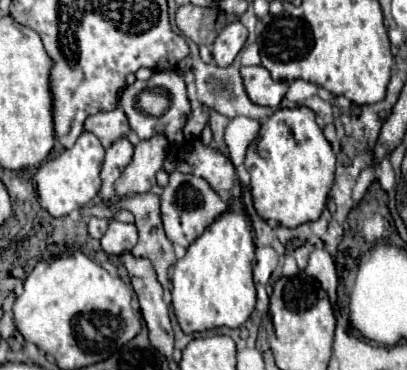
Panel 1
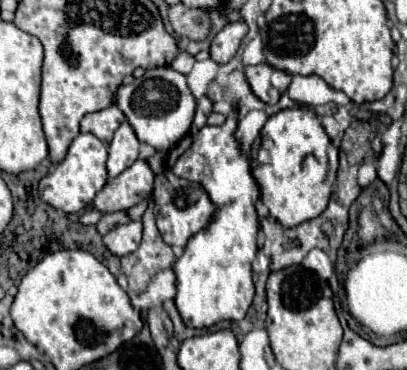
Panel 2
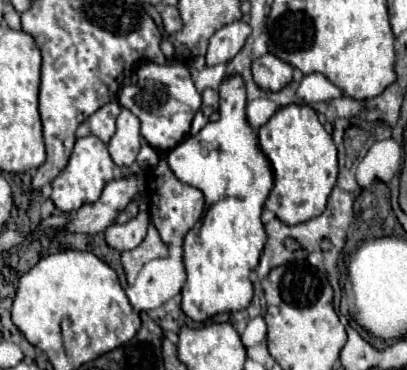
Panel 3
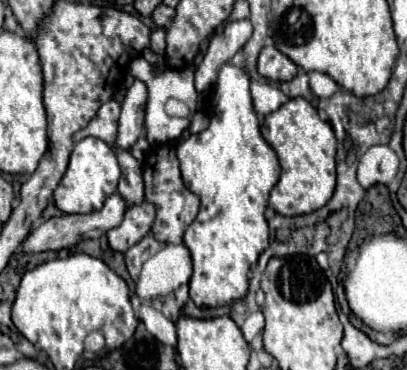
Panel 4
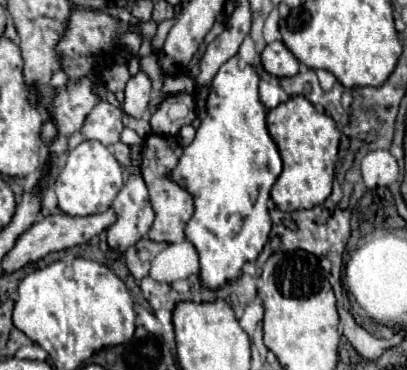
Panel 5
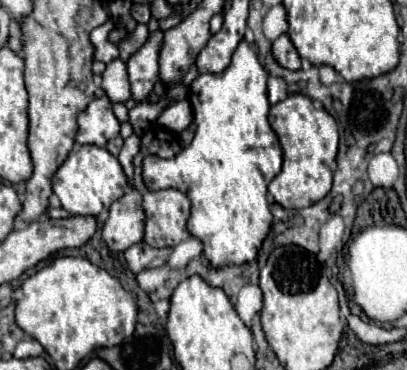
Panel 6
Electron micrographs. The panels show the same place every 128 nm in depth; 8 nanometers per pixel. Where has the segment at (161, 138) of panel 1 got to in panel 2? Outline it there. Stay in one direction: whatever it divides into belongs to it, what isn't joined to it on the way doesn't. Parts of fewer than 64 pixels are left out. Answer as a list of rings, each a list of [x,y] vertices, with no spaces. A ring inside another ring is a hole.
[[[138,158],[128,170],[124,170],[114,180],[108,180],[106,186],[96,194],[94,208],[108,214],[118,210],[128,210],[142,200],[148,200],[154,188],[154,172],[148,160]]]

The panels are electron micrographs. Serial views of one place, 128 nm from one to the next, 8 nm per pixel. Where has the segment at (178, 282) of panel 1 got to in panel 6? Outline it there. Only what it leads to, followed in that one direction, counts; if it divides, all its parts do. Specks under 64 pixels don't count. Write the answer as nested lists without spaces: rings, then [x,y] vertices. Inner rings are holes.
[[[246,40],[236,48],[230,66],[219,74],[206,73],[198,76],[190,85],[188,99],[192,106],[193,121],[196,124],[194,140],[188,148],[170,160],[148,156],[144,160],[144,182],[150,190],[176,188],[186,192],[192,202],[192,216],[188,220],[188,232],[204,244],[204,258],[212,268],[222,268],[228,264],[246,264],[254,260],[262,240],[270,232],[272,214],[266,202],[268,184],[282,168],[282,148],[276,146],[278,138],[268,124],[270,102],[266,98],[268,74],[258,62],[254,50]]]

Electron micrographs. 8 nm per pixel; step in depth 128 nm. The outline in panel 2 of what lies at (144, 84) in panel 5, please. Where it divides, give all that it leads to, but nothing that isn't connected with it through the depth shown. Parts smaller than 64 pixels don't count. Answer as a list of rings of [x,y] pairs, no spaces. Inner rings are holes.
[[[122,122],[108,146],[108,176],[116,178],[138,160],[138,138],[128,122]]]

